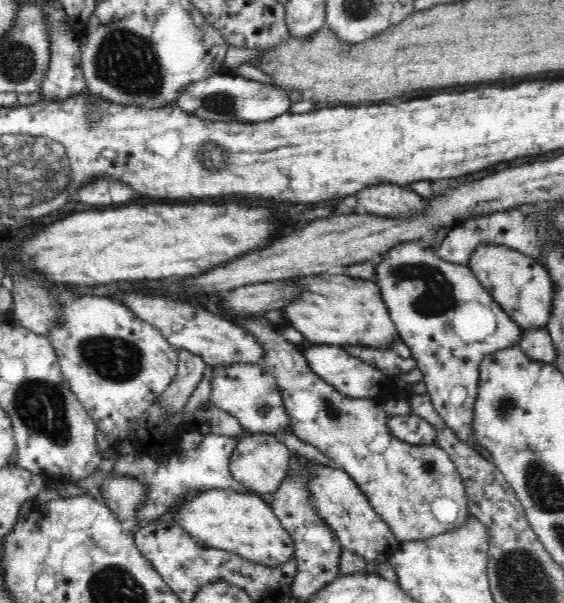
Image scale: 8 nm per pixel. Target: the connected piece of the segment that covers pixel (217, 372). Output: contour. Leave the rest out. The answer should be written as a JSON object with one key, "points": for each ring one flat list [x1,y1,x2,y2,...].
{"points":[[234,363,228,366,215,366,211,385,208,401,216,408,234,416,249,432,273,435,284,429,292,432,276,377,263,364]]}

